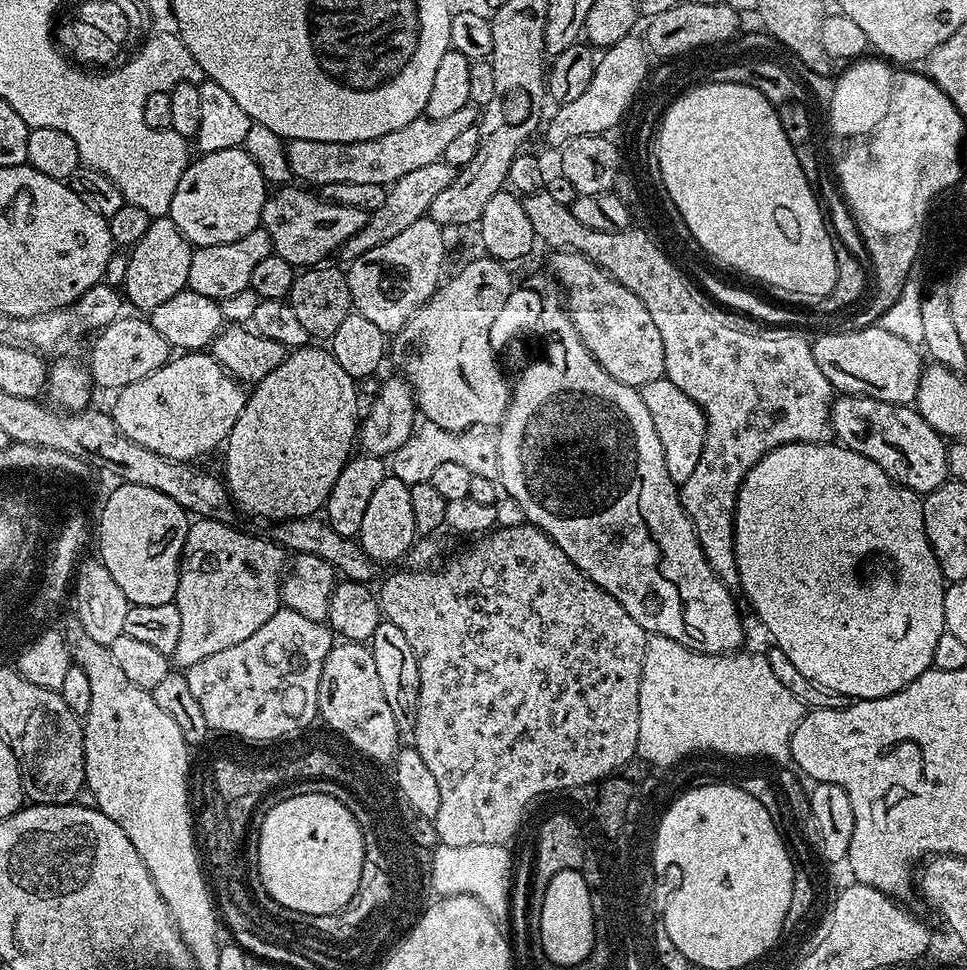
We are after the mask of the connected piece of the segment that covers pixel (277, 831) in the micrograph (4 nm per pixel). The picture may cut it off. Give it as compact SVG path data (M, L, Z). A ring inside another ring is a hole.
M317 792L298 794L288 802L278 802L278 806L266 814L258 832L264 835L256 844L261 869L259 883L273 905L306 915L320 915L338 912L354 898L363 870L364 838L359 822L350 814L350 810L346 810L346 806L342 806L342 802Z

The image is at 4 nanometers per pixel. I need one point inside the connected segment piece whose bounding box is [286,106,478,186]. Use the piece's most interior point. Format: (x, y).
(383, 160)

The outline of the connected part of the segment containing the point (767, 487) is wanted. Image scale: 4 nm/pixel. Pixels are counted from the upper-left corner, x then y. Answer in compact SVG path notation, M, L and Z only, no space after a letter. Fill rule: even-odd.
M836 442L823 444L783 444L770 454L766 454L746 474L736 499L736 527L732 533L734 550L736 551L736 575L738 588L744 591L746 599L752 603L758 619L764 623L766 631L772 635L771 643L794 662L798 674L806 674L814 682L822 686L830 686L830 690L838 690L845 698L853 701L873 700L894 694L914 678L932 667L934 649L938 646L938 638L944 633L944 589L946 581L938 566L938 558L928 541L926 522L924 521L924 501L921 493L912 492L908 488L891 480L863 452L852 452Z

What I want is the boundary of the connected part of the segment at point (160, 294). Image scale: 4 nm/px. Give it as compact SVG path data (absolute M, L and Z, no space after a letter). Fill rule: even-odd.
M157 216L149 222L149 229L142 238L130 248L127 253L128 264L123 265L124 281L123 295L136 308L141 308L141 313L148 314L154 306L162 306L174 294L185 291L190 278L190 258L193 254L192 243L174 226L170 217Z

